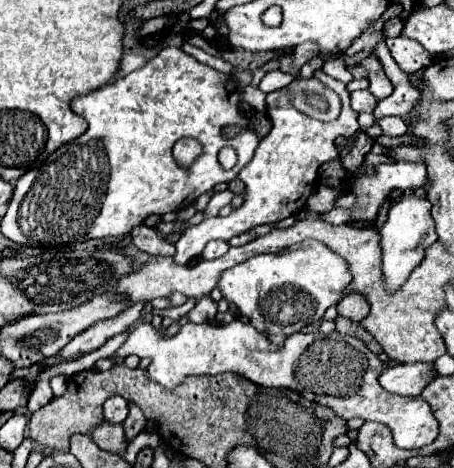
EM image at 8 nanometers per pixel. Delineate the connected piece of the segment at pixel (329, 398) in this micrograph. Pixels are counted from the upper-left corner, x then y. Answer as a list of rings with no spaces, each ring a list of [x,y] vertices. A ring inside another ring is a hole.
[[[232,320],[230,324],[186,322],[178,334],[166,336],[166,328],[154,328],[148,322],[138,324],[130,330],[126,342],[110,356],[112,360],[124,360],[124,356],[150,358],[148,376],[166,388],[176,388],[182,378],[192,374],[218,374],[236,372],[250,378],[258,386],[292,388],[298,390],[306,400],[318,402],[332,408],[340,418],[364,418],[382,422],[392,428],[394,444],[398,448],[422,448],[436,440],[438,420],[434,418],[430,406],[420,398],[404,398],[386,392],[378,384],[378,376],[384,364],[372,354],[366,344],[354,336],[344,336],[340,332],[324,334],[292,334],[284,340],[280,348],[274,348],[262,332],[258,332],[250,322]]]

